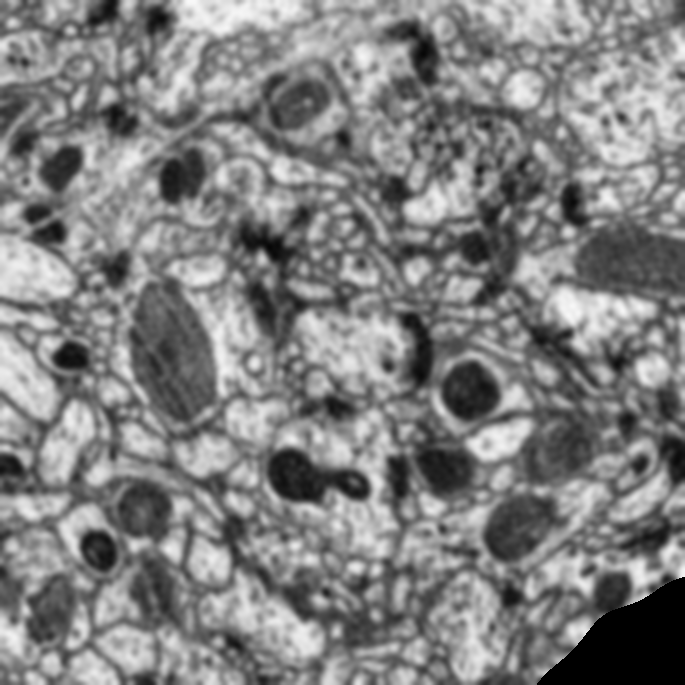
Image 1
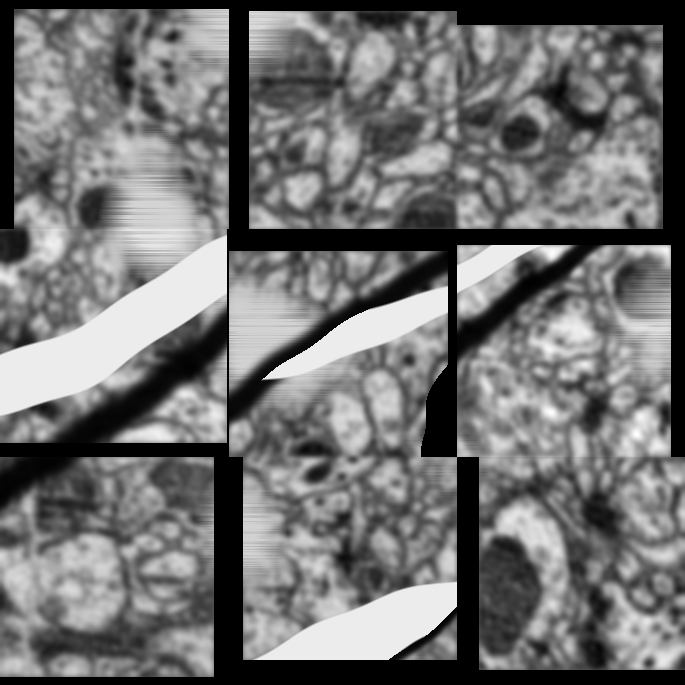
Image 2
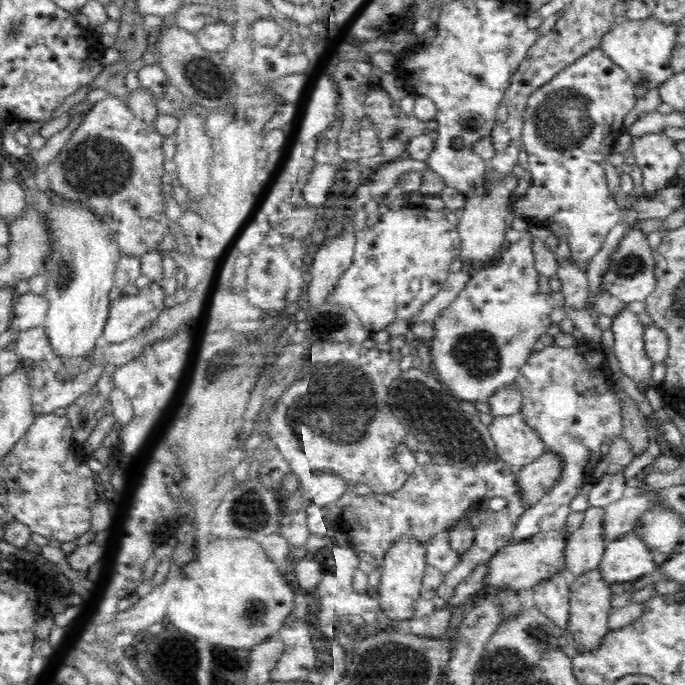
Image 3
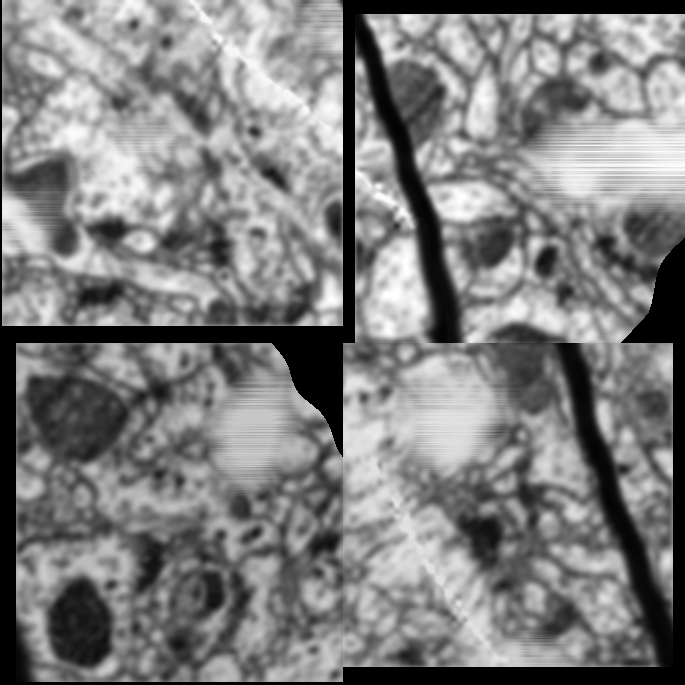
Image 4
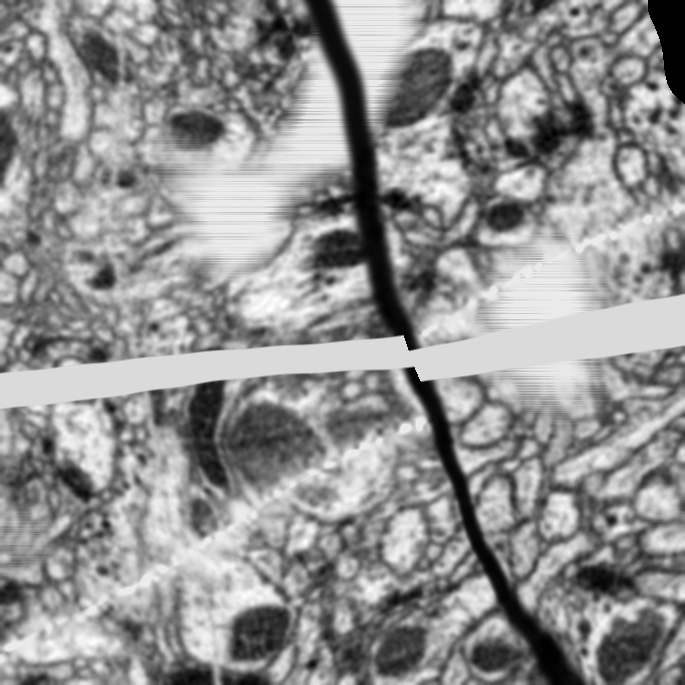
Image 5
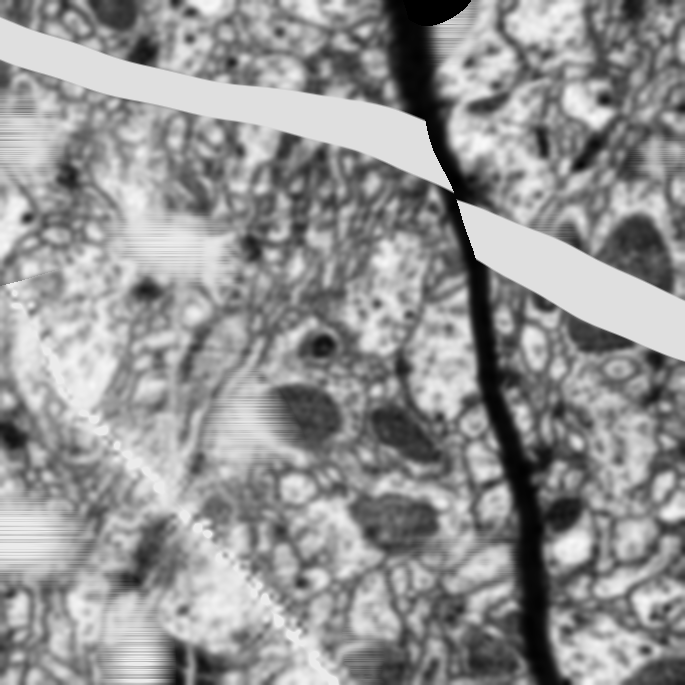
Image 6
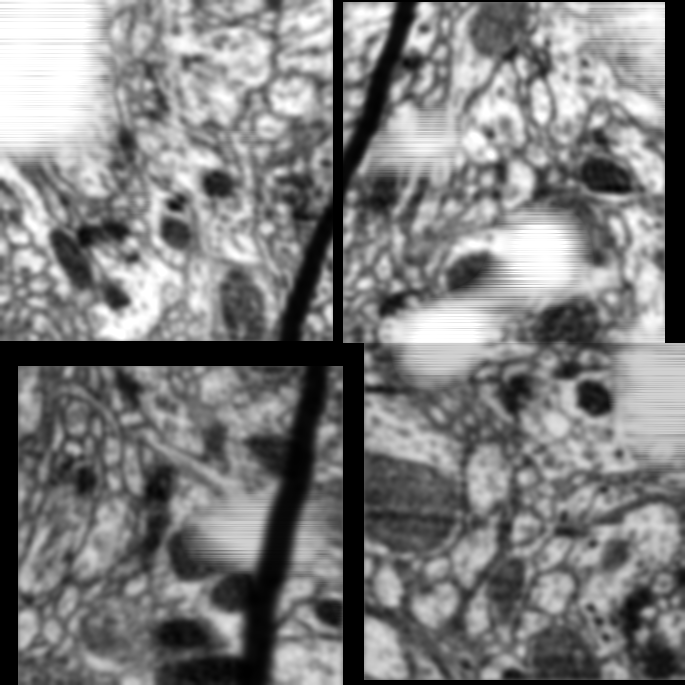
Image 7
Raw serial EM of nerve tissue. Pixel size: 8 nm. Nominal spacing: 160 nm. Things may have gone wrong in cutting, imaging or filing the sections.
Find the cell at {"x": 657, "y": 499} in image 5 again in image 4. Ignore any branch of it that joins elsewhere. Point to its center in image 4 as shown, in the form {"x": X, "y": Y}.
{"x": 260, "y": 572}

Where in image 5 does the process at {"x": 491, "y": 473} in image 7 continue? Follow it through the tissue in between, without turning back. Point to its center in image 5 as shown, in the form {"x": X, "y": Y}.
{"x": 458, "y": 398}

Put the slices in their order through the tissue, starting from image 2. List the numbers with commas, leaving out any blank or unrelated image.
2, 7, 1, 4, 6, 3, 5

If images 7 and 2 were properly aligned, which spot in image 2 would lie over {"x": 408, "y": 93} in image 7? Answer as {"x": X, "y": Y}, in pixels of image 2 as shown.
{"x": 381, "y": 532}

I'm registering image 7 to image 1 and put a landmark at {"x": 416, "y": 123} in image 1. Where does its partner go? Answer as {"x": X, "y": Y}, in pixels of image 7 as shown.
{"x": 289, "y": 227}

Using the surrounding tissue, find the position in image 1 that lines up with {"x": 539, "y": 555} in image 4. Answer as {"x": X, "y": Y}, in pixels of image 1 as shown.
{"x": 443, "y": 234}

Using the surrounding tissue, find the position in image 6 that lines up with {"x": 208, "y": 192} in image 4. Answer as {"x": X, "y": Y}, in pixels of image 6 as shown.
{"x": 133, "y": 426}

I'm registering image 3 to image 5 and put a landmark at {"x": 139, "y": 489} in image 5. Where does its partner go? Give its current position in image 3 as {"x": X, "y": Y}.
{"x": 167, "y": 459}

